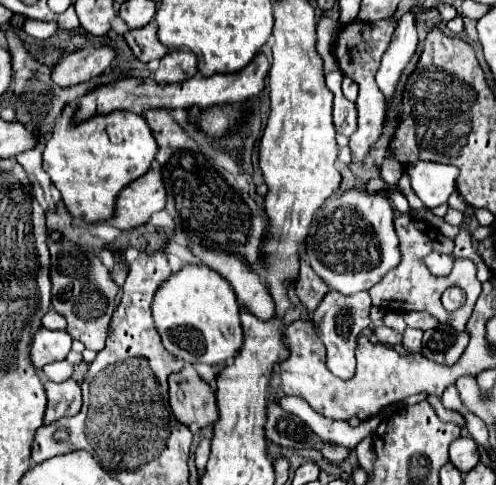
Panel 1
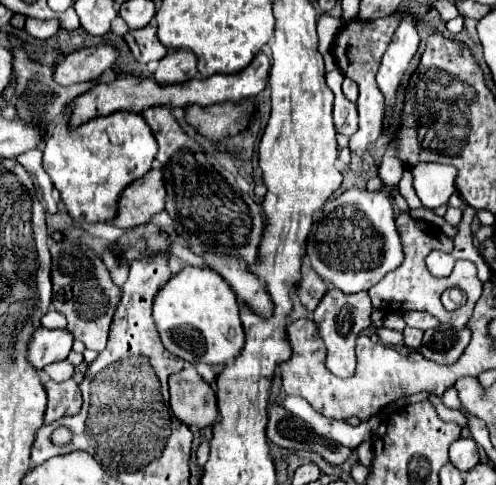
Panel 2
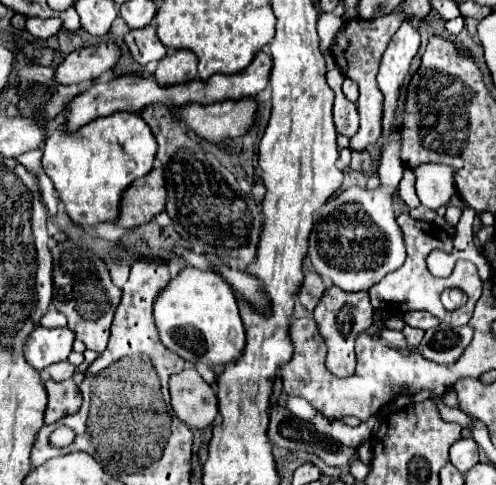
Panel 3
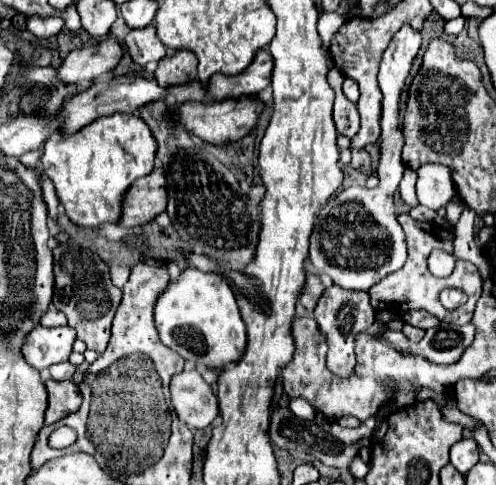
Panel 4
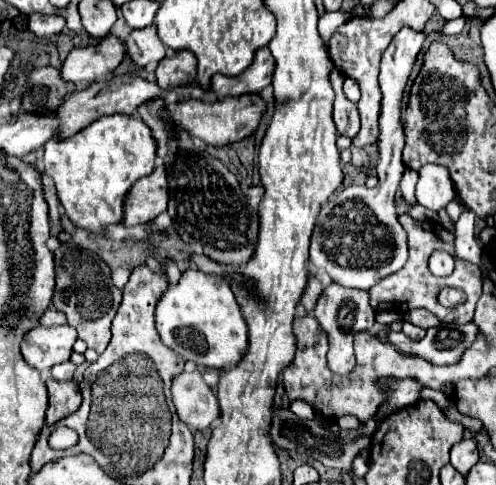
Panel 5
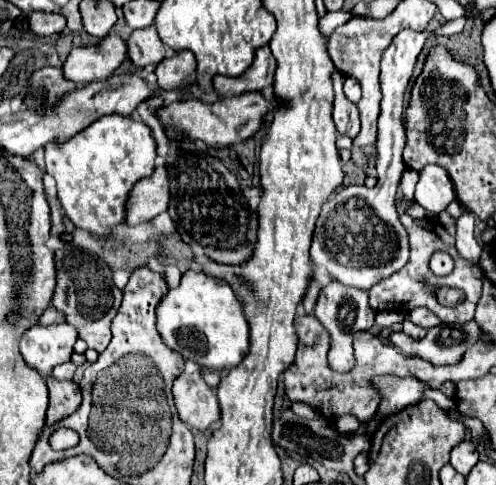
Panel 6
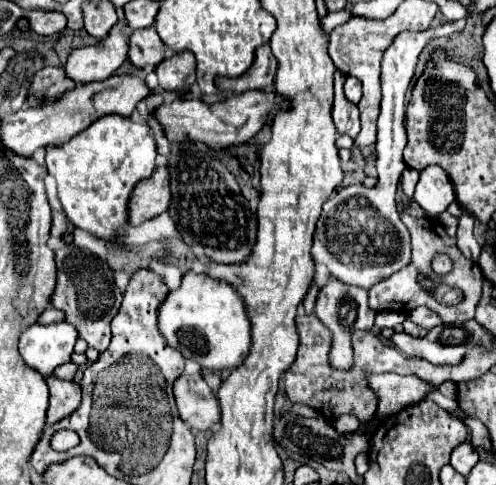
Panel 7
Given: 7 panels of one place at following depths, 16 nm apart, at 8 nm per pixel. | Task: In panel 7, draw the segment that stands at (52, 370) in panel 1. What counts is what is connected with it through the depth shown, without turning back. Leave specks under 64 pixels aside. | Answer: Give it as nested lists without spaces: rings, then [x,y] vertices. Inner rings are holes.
[[[68,362],[68,364],[60,366],[60,368],[56,368],[54,376],[56,376],[56,378],[60,378],[60,380],[74,380],[76,370],[78,370],[78,366],[76,366],[74,362]]]

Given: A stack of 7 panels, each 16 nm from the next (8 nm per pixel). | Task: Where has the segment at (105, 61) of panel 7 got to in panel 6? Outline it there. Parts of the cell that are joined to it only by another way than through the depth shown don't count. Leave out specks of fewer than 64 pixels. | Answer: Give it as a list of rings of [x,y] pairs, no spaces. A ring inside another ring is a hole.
[[[112,30],[96,46],[74,48],[64,64],[64,76],[76,84],[104,80],[124,62],[126,48],[126,38]]]

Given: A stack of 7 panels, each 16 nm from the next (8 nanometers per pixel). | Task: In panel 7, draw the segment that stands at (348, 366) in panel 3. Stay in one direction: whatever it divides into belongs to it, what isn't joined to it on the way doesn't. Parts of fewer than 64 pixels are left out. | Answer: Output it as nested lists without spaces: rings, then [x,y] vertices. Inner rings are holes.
[[[330,276],[328,284],[320,288],[318,300],[316,300],[316,316],[328,326],[328,330],[334,334],[330,360],[336,364],[336,368],[350,368],[352,366],[352,348],[350,338],[354,330],[370,330],[374,326],[376,312],[368,308],[368,290],[360,286],[348,286],[340,282],[338,278]]]

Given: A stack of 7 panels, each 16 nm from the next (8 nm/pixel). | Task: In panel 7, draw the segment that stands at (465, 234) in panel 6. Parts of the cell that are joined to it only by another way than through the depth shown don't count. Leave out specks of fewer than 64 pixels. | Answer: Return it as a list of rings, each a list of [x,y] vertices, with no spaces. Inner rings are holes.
[[[464,212],[460,218],[460,224],[458,224],[456,240],[458,240],[458,248],[462,250],[462,254],[476,262],[480,256],[480,244],[476,242],[472,228],[474,228],[474,216],[470,212]]]

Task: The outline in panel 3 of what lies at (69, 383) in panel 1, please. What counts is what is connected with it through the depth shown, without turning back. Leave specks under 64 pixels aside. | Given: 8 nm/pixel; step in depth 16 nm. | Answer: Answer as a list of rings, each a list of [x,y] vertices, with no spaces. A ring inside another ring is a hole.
[[[46,380],[48,390],[48,408],[46,408],[46,424],[52,424],[64,416],[76,414],[82,404],[82,394],[74,380],[54,382]]]

